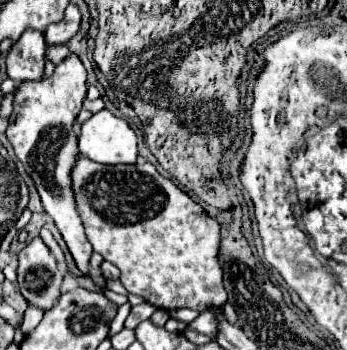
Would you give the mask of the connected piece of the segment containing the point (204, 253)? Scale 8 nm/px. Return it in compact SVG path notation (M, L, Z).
M83 155L77 157L69 177L77 213L85 225L93 251L121 271L119 281L129 293L143 297L151 305L161 309L189 307L195 311L203 311L207 305L225 305L227 293L223 287L221 265L217 261L219 223L211 219L187 193L159 175L151 163L143 163L143 167L145 169L141 169L141 163L135 163L135 167L101 165Z

